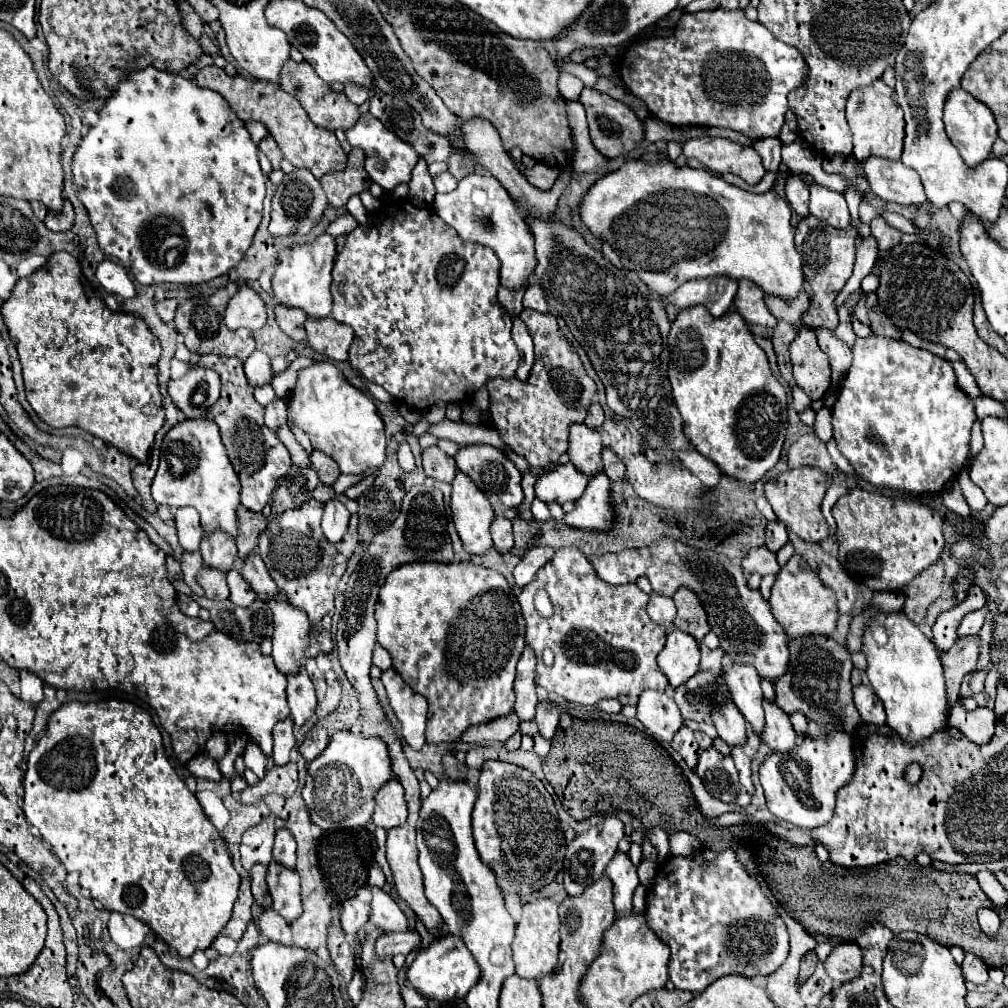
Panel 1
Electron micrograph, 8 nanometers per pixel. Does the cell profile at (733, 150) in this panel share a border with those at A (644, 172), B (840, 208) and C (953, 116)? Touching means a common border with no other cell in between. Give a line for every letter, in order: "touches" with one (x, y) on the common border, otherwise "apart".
A: touches (713, 172)
B: apart
C: apart

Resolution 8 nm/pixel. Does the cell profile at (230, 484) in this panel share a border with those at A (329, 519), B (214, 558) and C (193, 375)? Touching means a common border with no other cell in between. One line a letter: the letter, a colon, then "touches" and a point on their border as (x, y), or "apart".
A: apart
B: touches (221, 530)
C: touches (196, 417)

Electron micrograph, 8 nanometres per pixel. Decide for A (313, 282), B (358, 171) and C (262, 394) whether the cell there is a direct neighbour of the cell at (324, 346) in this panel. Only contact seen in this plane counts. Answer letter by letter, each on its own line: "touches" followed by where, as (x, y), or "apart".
A: touches (319, 317)
B: apart
C: apart

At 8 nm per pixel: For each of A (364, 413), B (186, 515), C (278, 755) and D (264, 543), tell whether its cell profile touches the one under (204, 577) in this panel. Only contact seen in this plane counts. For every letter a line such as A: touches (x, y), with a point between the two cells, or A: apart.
A: apart
B: apart
C: apart
D: apart

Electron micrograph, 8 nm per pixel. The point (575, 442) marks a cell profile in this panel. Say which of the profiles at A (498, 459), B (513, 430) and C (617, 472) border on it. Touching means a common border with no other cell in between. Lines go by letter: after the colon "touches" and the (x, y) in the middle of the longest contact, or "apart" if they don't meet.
A: apart
B: touches (568, 433)
C: touches (601, 459)

